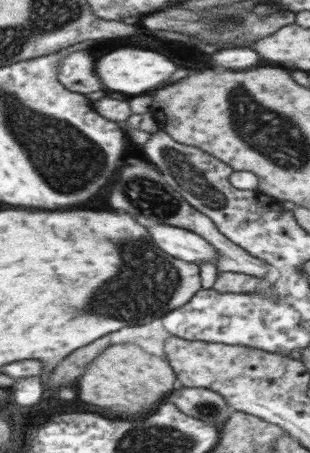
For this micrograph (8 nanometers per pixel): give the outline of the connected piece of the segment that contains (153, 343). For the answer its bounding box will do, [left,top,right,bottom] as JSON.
[110,318,171,358]

